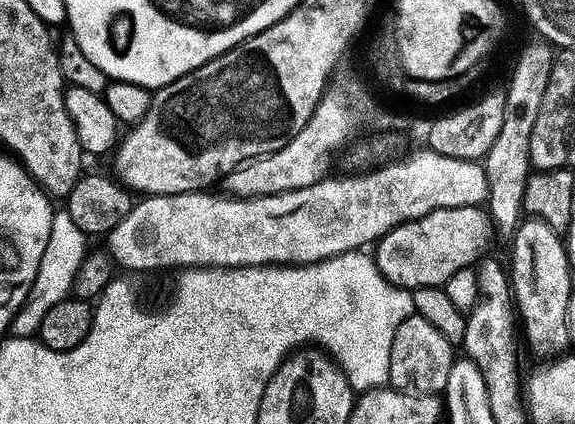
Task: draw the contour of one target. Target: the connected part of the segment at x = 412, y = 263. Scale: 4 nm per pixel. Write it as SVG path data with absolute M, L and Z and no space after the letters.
M482 207L450 208L425 214L420 220L410 220L378 241L374 249L375 264L390 284L399 288L414 290L417 288L442 288L461 270L478 265L488 255L487 247L491 239L497 236L497 229L488 213Z

